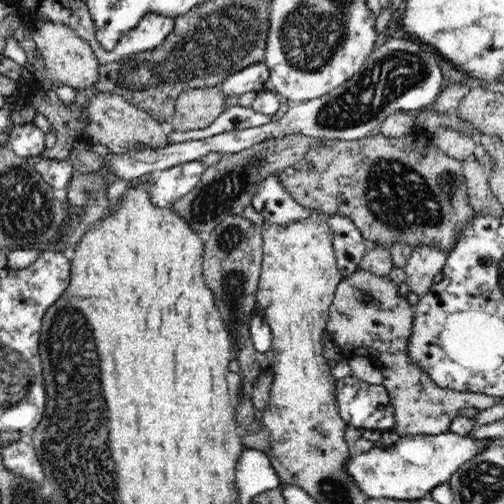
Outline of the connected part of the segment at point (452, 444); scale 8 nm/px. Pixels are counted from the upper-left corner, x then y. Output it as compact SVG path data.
M450 431L437 435L401 435L393 446L377 444L367 452L353 452L345 464L345 471L370 498L416 500L429 496L438 485L448 483L462 464L486 450L490 442L494 439L474 439Z

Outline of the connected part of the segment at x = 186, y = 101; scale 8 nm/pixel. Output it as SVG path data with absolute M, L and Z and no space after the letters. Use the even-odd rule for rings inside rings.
M219 86L184 91L174 102L168 130L194 130L210 126L225 110L226 95Z

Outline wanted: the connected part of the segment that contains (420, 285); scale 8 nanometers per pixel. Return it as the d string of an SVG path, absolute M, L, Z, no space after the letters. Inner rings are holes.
M436 245L413 248L408 263L403 268L406 272L404 282L410 292L416 293L419 297L430 292L430 287L434 286L434 277L444 269L447 253Z

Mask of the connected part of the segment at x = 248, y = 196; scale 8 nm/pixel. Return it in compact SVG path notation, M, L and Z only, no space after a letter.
M291 134L270 137L235 153L222 154L220 161L205 167L198 184L188 194L173 202L172 208L188 223L188 226L202 237L208 236L218 223L228 216L242 217L244 208L250 206L258 192L258 184L272 174L282 174L285 168L295 165L308 154L310 146L322 144L324 139L312 138L305 134Z

